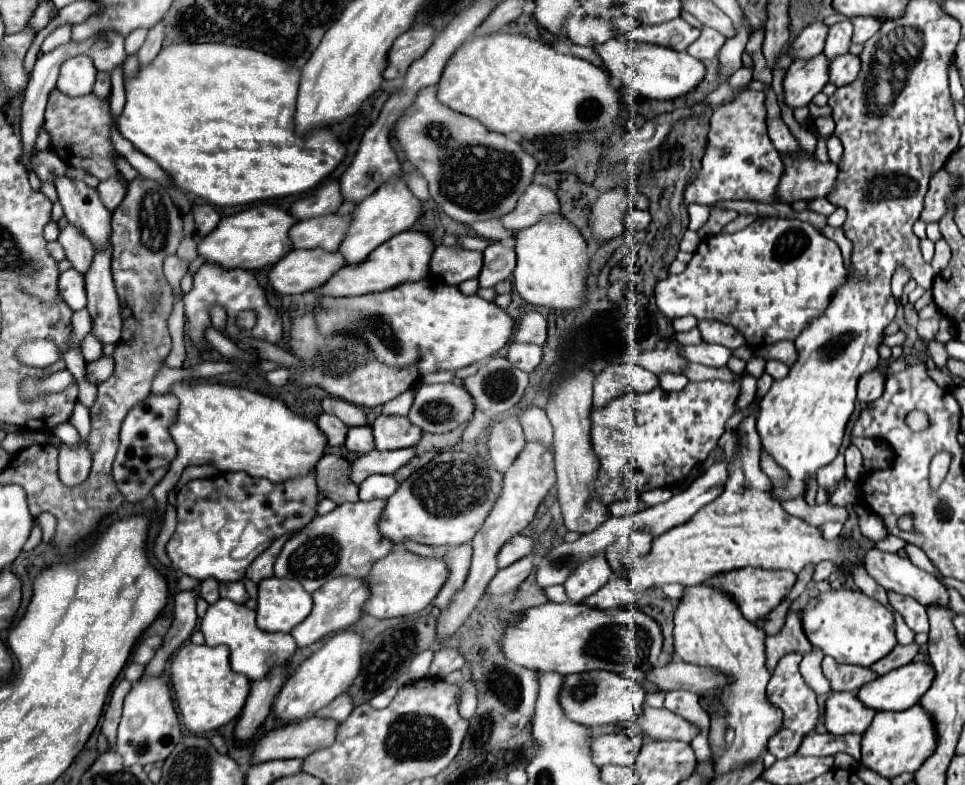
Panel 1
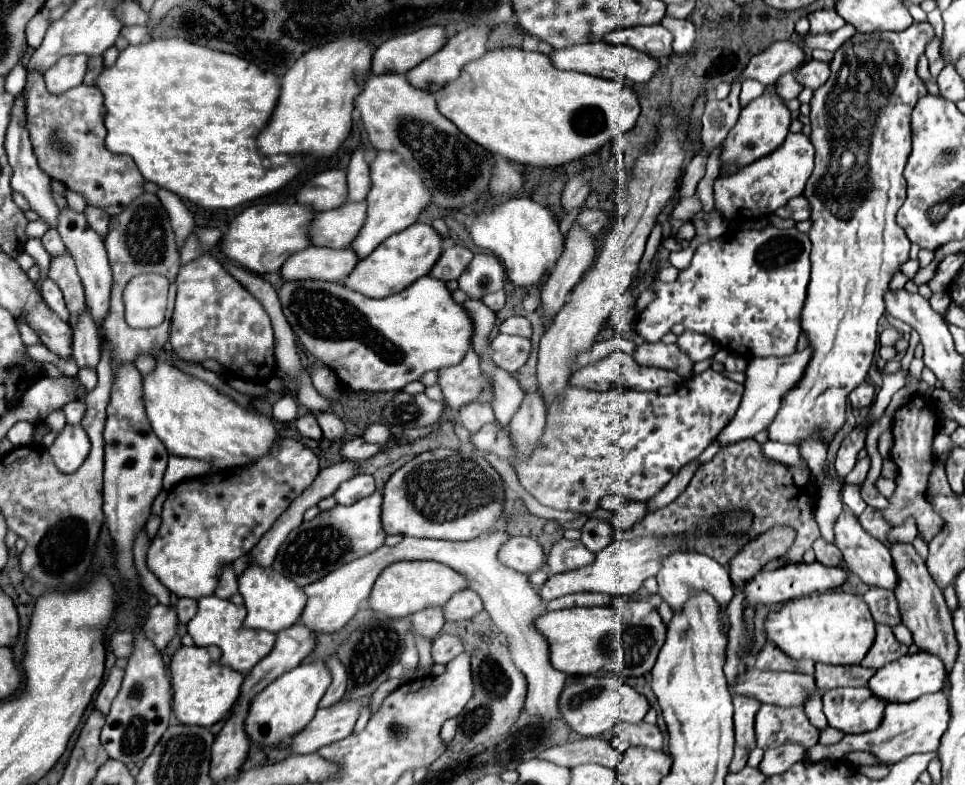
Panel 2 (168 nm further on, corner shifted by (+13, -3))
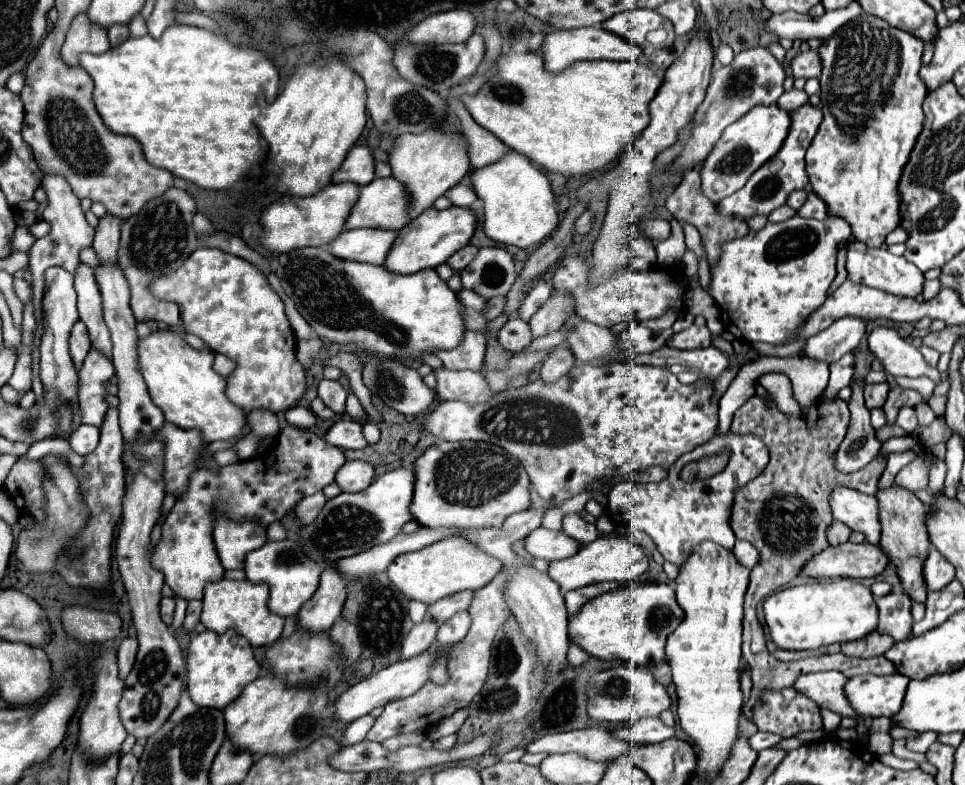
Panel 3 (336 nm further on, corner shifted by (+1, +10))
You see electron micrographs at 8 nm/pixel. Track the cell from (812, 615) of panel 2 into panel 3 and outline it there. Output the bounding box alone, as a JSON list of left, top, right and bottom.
[765,578,877,650]

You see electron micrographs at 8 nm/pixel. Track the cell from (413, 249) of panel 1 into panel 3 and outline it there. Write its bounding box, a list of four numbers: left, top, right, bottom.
[383,206,475,274]

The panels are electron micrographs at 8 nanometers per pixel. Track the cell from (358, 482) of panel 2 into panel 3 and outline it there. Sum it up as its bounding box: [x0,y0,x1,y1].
[335,460,375,492]

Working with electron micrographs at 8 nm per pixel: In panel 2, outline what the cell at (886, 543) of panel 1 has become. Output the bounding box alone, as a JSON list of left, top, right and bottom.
[887,517,917,543]

